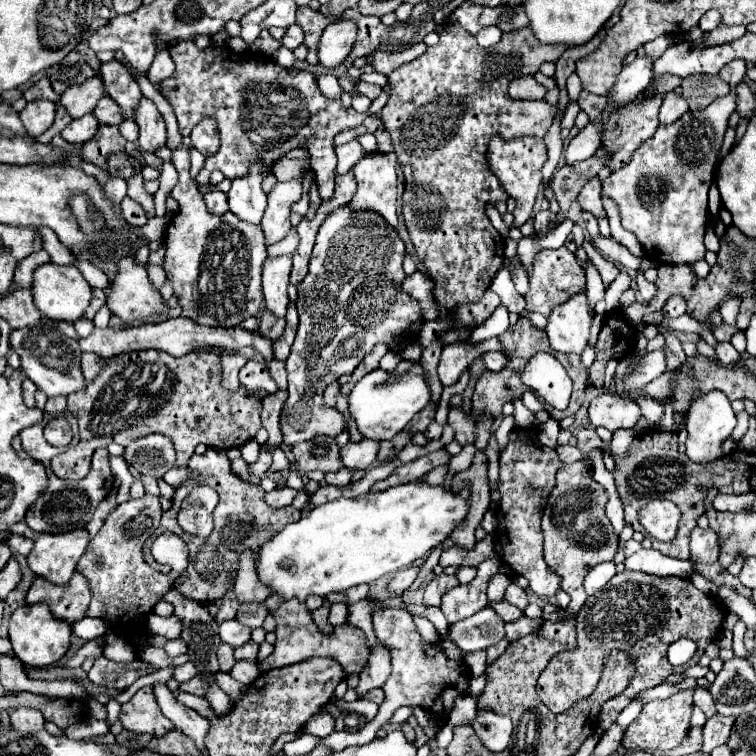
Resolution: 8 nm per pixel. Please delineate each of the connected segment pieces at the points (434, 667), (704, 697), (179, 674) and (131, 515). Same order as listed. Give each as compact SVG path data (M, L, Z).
M384 608L376 610L372 614L374 620L374 632L380 642L384 642L390 652L392 652L392 674L382 686L386 700L380 704L380 710L372 722L368 722L362 730L358 732L332 732L326 736L320 744L332 748L332 752L339 752L348 746L361 746L368 744L370 740L376 738L378 728L382 728L394 714L396 708L400 706L420 706L426 712L436 714L438 718L446 718L452 702L456 696L464 694L464 688L468 686L468 670L464 664L464 654L458 650L450 640L440 640L436 644L428 644L422 640L422 636L416 632L416 626L412 622L412 616L406 610L394 610L394 608Z
M696 688L694 690L694 704L698 704L698 708L702 708L707 719L712 718L716 714L716 706L714 706L714 700L710 696L708 690L704 688Z
M186 662L186 664L182 664L182 666L178 666L178 668L176 668L174 678L176 678L178 682L186 682L186 680L190 680L194 674L196 674L194 664L192 664L192 662Z
M144 494L138 500L128 500L106 518L104 526L90 540L84 556L80 558L76 570L82 572L92 590L92 602L88 616L98 616L108 620L108 628L116 630L120 636L128 638L142 630L142 620L152 606L162 600L162 596L174 586L176 576L166 576L150 568L142 558L142 544L156 532L160 524L162 508L158 496Z

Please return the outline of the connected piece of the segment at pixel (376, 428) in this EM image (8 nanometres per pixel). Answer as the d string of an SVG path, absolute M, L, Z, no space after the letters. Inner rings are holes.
M400 360L394 372L374 370L366 374L348 396L348 412L354 418L362 436L370 440L390 440L394 438L412 418L430 402L430 388L424 380L420 362Z

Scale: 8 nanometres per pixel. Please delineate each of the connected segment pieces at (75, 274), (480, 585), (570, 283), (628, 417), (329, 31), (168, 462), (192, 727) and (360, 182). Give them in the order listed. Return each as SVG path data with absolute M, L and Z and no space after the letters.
M52 262L36 268L32 294L34 294L34 304L38 306L38 310L50 320L76 322L84 316L90 304L90 284L84 280L84 276L74 266L58 266Z
M488 558L482 564L478 564L478 574L472 582L468 584L458 584L456 588L448 590L442 600L442 612L448 620L448 626L474 616L482 608L488 606L486 600L486 588L488 582L494 574L500 572L500 560L498 558Z
M566 246L558 250L542 250L536 254L534 266L530 272L530 292L524 296L526 312L540 312L542 316L548 318L554 306L568 302L584 286L586 286L586 272Z
M602 394L590 402L588 418L594 428L602 426L610 432L618 428L634 428L640 420L640 406L636 402L624 400L622 396Z
M340 20L340 24L332 24L324 30L320 42L318 42L318 60L324 68L336 68L340 66L346 56L350 54L350 48L356 40L356 24L352 20Z
M148 434L126 446L124 460L132 462L140 474L162 478L176 464L176 452L166 436Z
M154 684L154 694L160 704L162 714L174 722L178 730L182 730L186 736L190 736L196 742L196 748L200 754L208 754L206 748L206 736L210 730L210 720L200 716L198 712L178 704L174 694L166 688L166 684Z
M368 154L352 166L356 192L348 202L354 212L370 210L380 214L392 228L398 228L396 216L396 154Z

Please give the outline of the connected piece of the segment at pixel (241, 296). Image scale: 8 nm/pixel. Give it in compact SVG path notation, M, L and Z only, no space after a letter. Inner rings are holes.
M182 146L180 150L174 150L172 162L180 180L170 196L178 200L180 210L168 224L164 238L164 266L172 280L174 294L184 308L182 316L204 326L238 326L242 320L256 316L262 304L262 264L268 254L260 226L244 224L232 212L214 216L206 210L204 198L188 174L188 148Z

